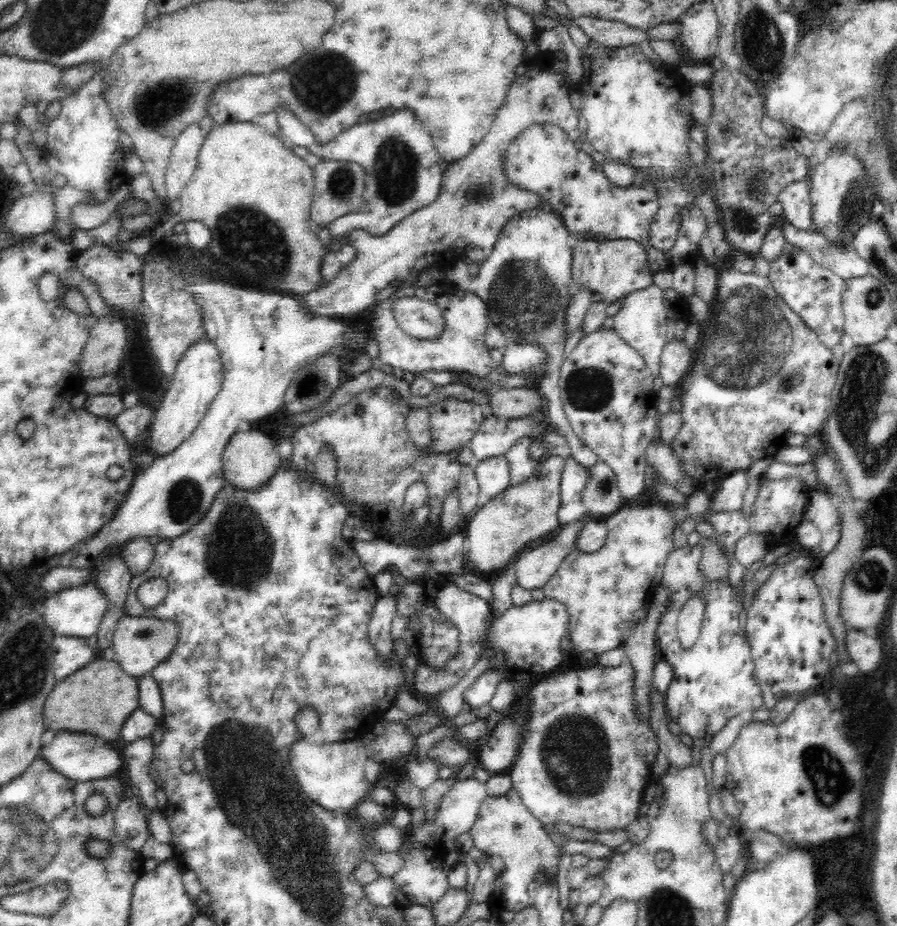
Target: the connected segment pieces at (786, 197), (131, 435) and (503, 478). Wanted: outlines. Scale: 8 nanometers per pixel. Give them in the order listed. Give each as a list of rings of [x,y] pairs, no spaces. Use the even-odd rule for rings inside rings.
[[[806,178],[797,180],[784,187],[778,201],[783,206],[783,214],[788,223],[798,230],[814,231],[812,203],[809,197],[810,187]]]
[[[140,401],[136,406],[122,409],[120,414],[113,417],[113,421],[123,432],[126,442],[134,446],[138,438],[142,438],[149,429],[153,416],[152,408]]]
[[[504,455],[480,461],[473,471],[478,480],[479,491],[491,500],[511,486],[509,464]]]

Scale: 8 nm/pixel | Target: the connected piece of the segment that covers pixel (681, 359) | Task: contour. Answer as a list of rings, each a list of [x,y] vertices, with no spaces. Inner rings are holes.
[[[684,340],[682,342],[668,342],[662,350],[659,362],[659,377],[664,386],[680,387],[684,376],[692,368],[695,353]]]

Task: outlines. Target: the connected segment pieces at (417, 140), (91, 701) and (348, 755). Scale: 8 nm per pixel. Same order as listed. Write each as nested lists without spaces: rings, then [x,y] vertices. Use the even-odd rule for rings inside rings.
[[[282,104],[273,110],[279,124],[279,137],[291,146],[302,146],[320,160],[357,162],[365,170],[364,205],[360,210],[330,222],[328,229],[332,238],[347,238],[352,230],[365,230],[373,235],[385,235],[412,211],[436,200],[443,171],[438,166],[441,158],[432,144],[430,135],[424,131],[422,122],[412,112],[394,112],[382,120],[357,122],[344,130],[336,139],[320,143],[310,129]]]
[[[96,657],[56,684],[44,704],[44,720],[52,732],[68,730],[107,741],[118,740],[124,721],[139,708],[137,679],[126,674],[115,660]]]
[[[302,738],[291,744],[289,757],[293,773],[304,794],[316,800],[316,803],[326,810],[342,808],[352,812],[354,806],[366,798],[366,794],[373,787],[365,778],[364,764],[368,755],[364,752],[364,744],[361,741],[324,744]]]

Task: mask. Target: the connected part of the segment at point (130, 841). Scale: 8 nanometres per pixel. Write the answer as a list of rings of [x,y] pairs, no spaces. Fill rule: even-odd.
[[[136,796],[124,797],[115,810],[115,831],[122,842],[132,850],[140,851],[151,835],[148,830],[145,807]]]

